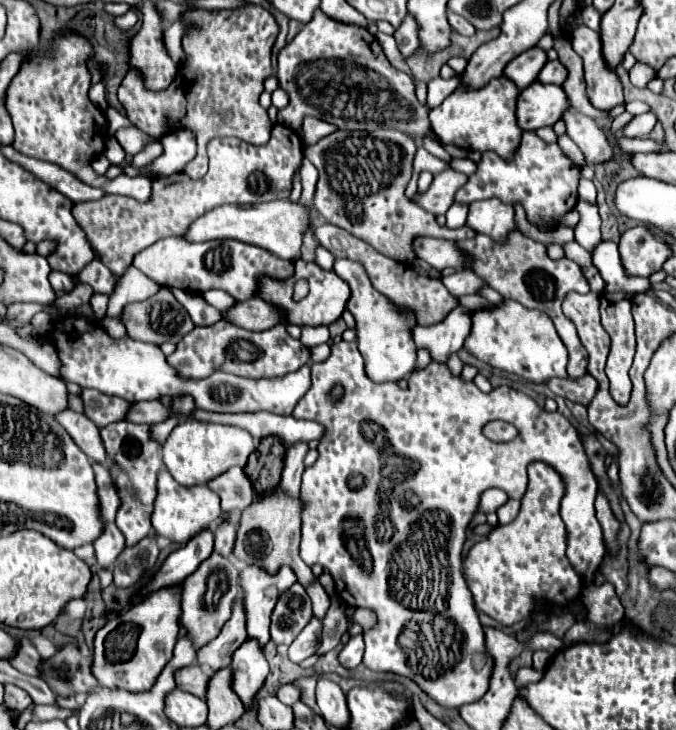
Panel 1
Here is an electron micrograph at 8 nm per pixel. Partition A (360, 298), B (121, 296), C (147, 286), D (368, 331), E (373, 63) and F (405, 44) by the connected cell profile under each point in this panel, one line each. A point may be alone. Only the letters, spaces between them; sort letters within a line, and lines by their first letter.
A D
B C
E
F

